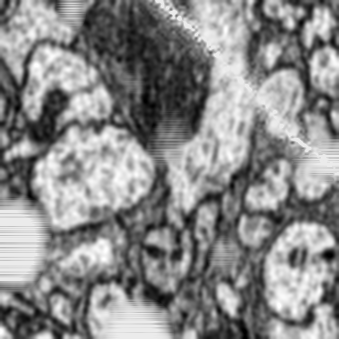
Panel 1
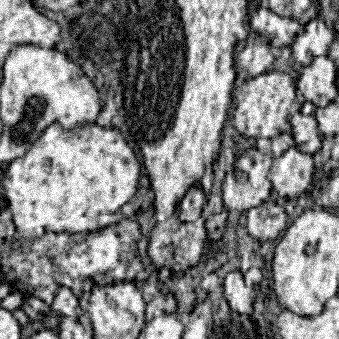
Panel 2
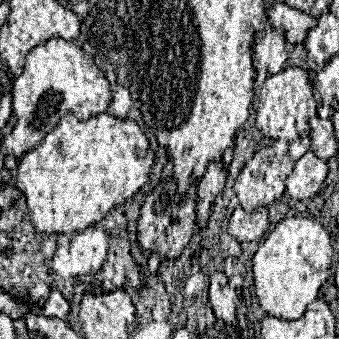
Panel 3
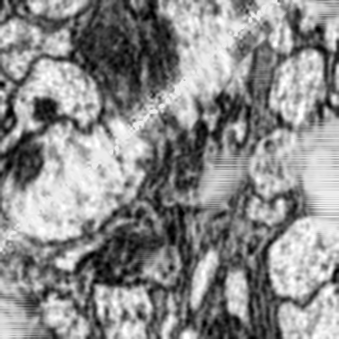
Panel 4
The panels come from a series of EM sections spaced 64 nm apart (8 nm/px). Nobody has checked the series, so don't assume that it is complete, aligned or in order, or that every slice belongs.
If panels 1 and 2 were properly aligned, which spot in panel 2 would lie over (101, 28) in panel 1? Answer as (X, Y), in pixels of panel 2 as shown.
(87, 29)

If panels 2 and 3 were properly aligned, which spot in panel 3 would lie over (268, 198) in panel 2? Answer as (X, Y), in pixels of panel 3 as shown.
(281, 198)

